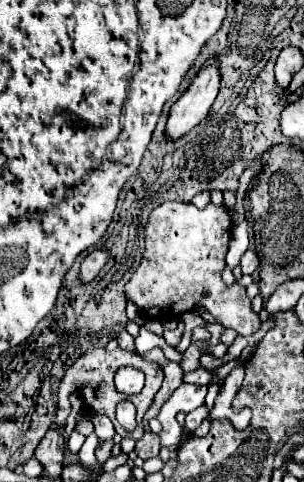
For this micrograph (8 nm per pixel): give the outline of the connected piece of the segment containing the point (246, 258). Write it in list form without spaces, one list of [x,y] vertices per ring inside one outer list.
[[[247,250],[243,254],[243,258],[241,258],[241,270],[243,270],[243,274],[253,274],[257,268],[259,268],[257,254],[253,250]]]

